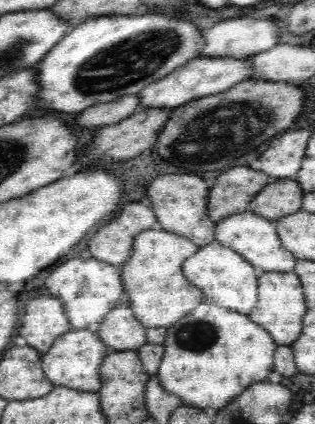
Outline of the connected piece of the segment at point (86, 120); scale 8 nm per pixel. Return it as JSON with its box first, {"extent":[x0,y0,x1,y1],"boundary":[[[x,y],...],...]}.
{"extent":[76,94,140,130],"boundary":[[[137,94],[125,95],[125,97],[119,97],[119,99],[109,103],[100,103],[95,107],[88,107],[79,112],[76,126],[87,129],[95,127],[99,130],[103,126],[113,125],[127,119],[140,109],[137,98]]]}

